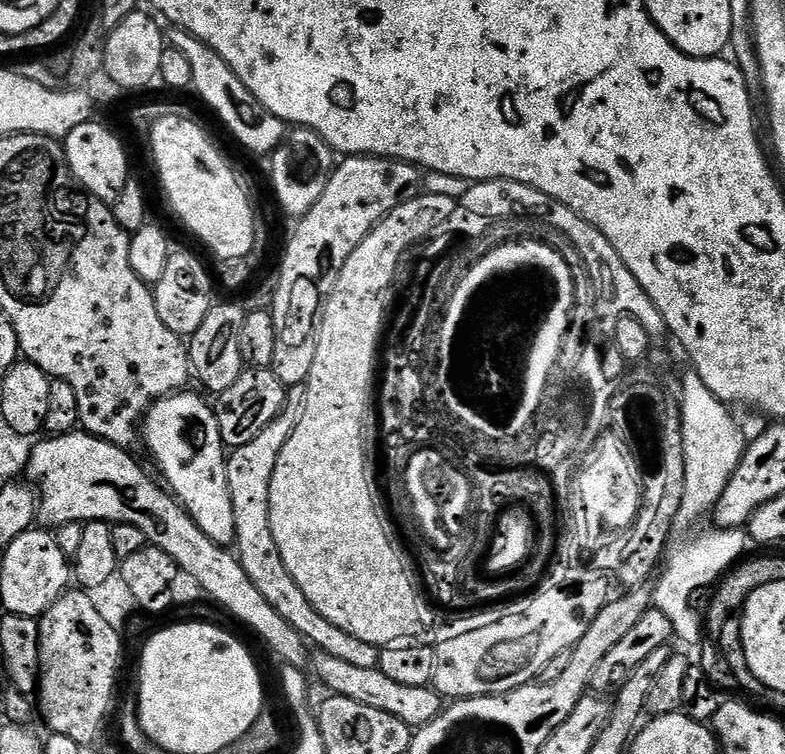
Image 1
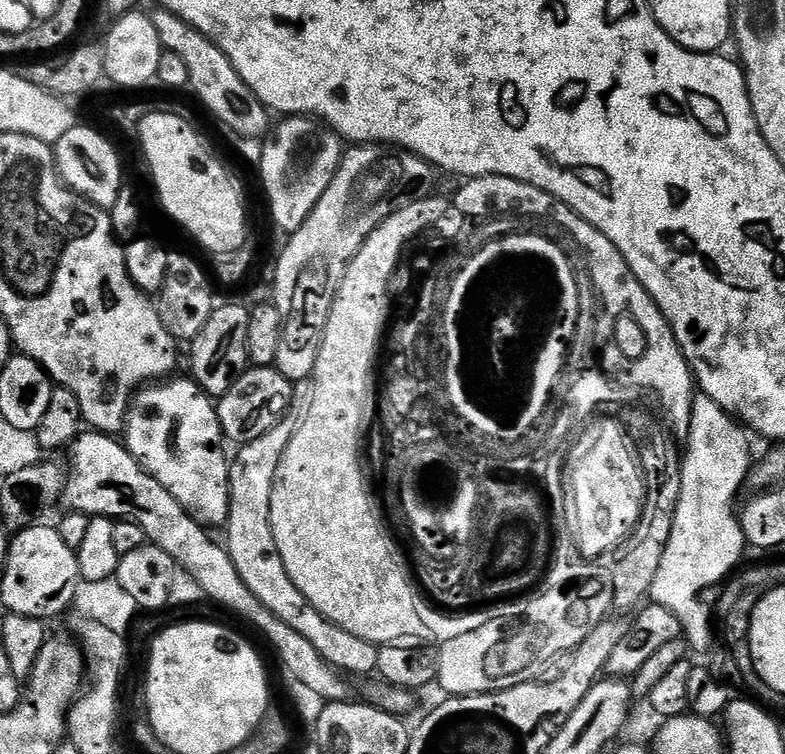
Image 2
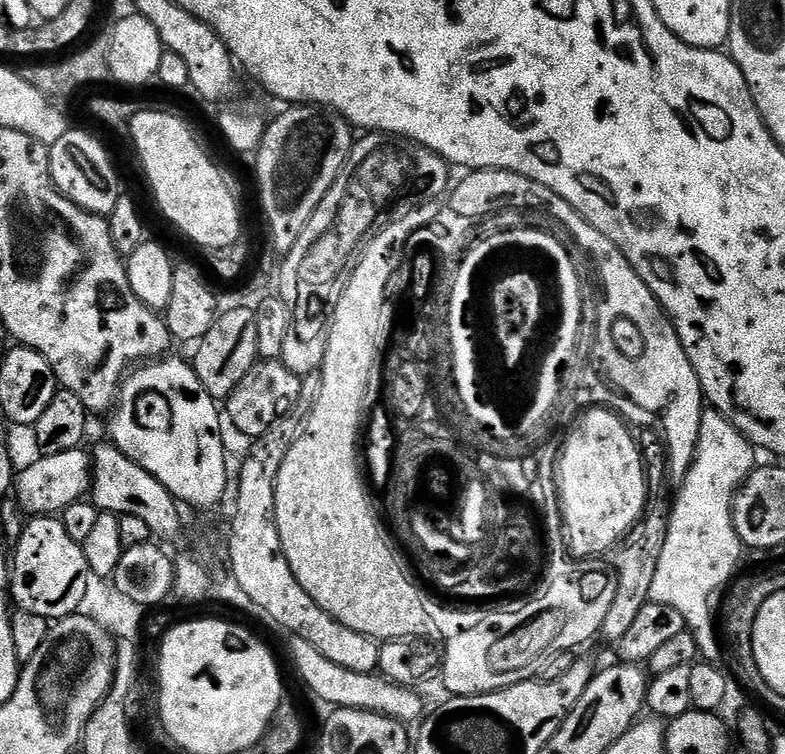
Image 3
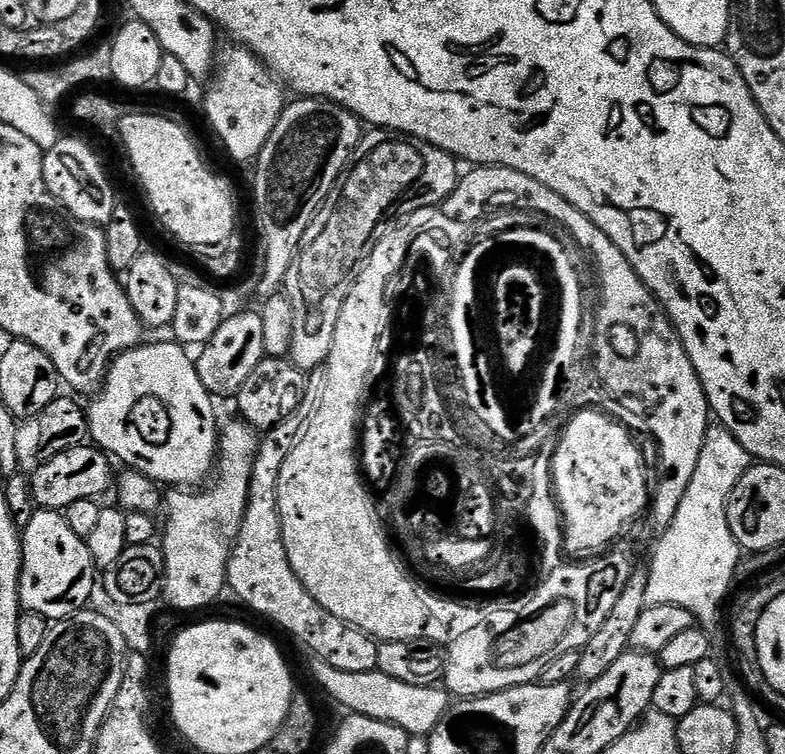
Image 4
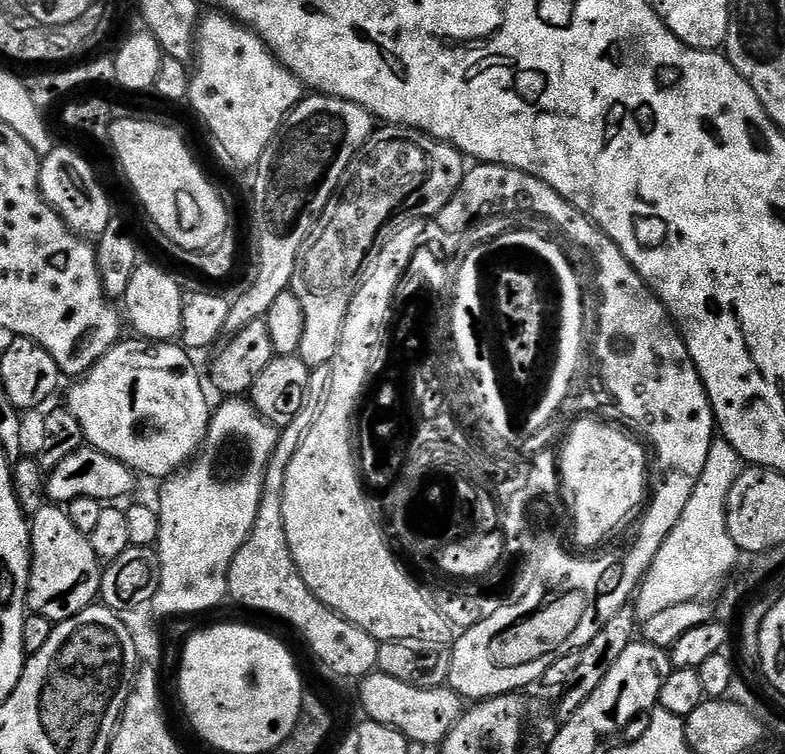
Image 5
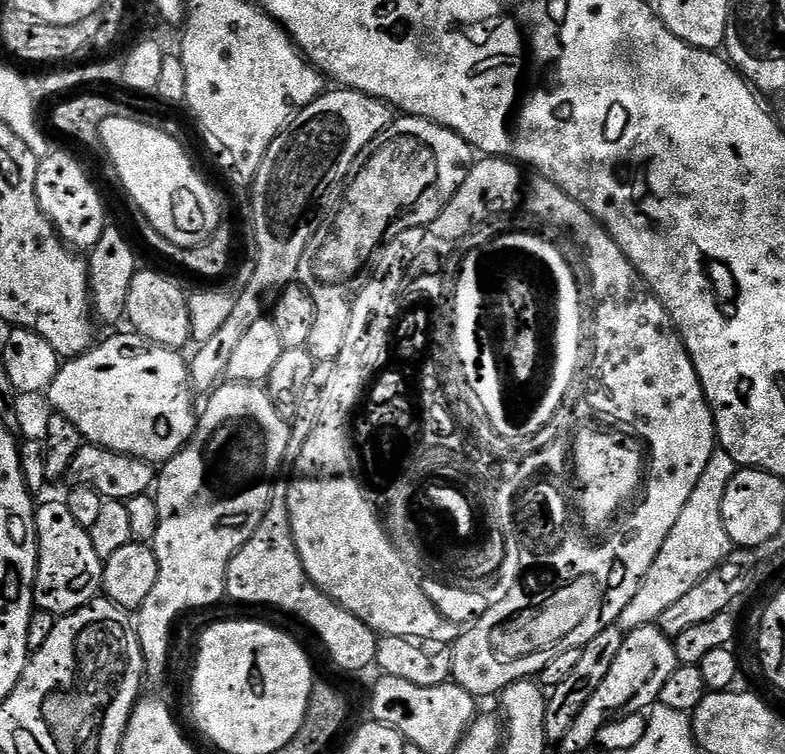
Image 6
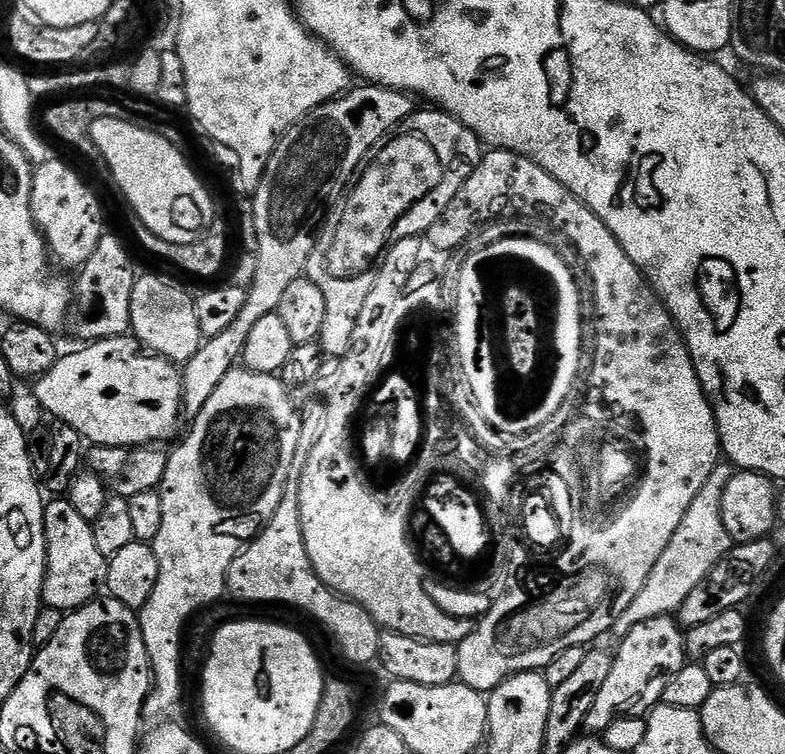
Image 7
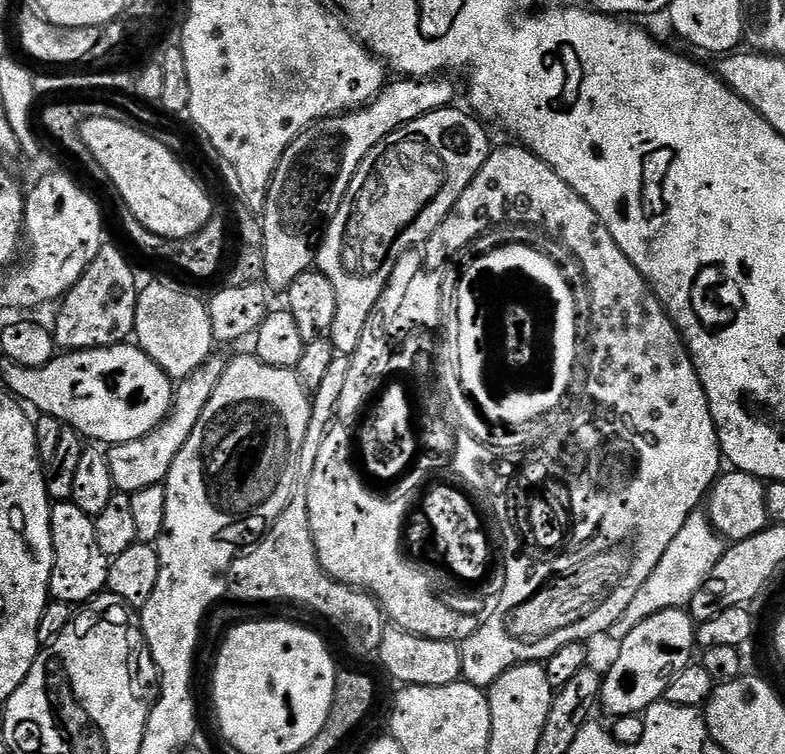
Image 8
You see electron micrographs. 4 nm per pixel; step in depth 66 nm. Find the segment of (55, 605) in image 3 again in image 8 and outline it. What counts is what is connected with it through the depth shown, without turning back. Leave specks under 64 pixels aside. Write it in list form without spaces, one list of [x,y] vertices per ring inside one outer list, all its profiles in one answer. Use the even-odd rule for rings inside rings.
[[[71,502],[52,504],[50,534],[54,550],[52,577],[48,583],[51,595],[64,604],[83,605],[93,596],[101,595],[108,587],[108,565],[110,557],[102,554],[98,537],[94,534],[94,519],[87,516]]]

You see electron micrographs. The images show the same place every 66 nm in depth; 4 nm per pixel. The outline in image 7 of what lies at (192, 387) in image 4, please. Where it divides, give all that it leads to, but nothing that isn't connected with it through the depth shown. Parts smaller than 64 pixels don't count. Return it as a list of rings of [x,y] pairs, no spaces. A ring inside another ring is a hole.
[[[125,334],[109,340],[97,340],[80,346],[69,356],[61,355],[54,367],[35,381],[34,393],[49,417],[74,426],[89,445],[102,448],[156,446],[168,440],[182,421],[184,385],[177,365],[162,356],[149,354],[138,347],[135,336]]]

